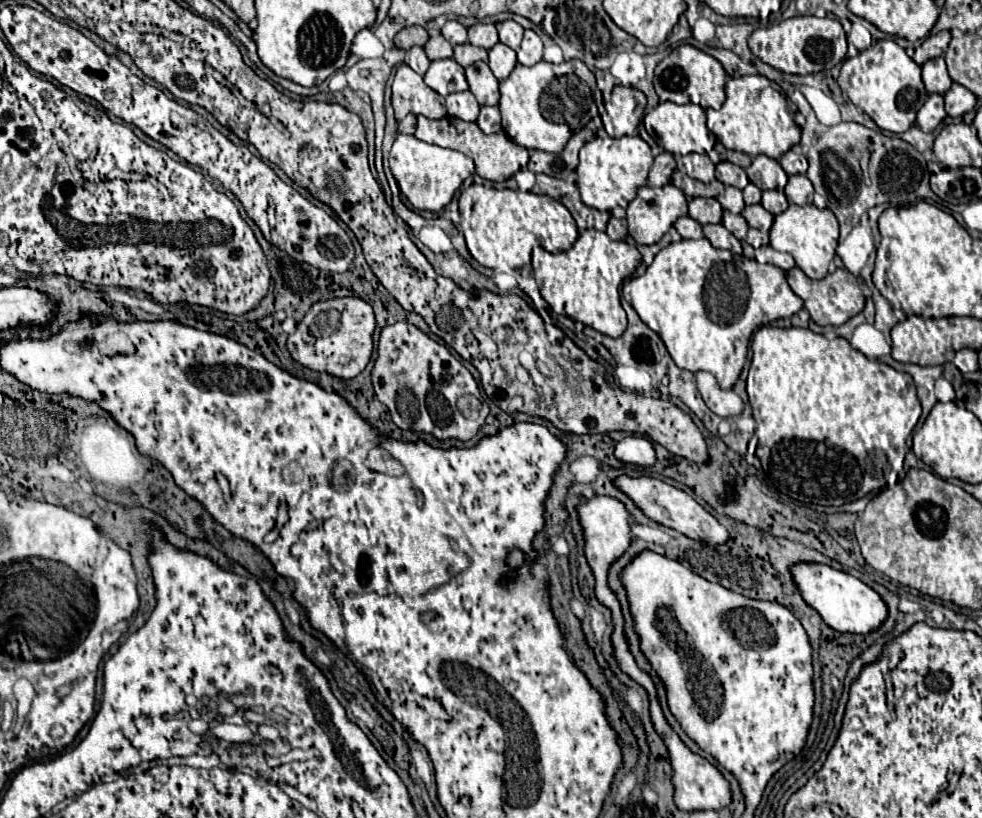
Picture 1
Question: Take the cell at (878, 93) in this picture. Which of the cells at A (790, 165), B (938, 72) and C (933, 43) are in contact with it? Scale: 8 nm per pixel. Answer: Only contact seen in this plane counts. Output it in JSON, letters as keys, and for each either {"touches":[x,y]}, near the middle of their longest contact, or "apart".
{"A":"apart","B":{"touches":[922,81]},"C":{"touches":[915,61]}}

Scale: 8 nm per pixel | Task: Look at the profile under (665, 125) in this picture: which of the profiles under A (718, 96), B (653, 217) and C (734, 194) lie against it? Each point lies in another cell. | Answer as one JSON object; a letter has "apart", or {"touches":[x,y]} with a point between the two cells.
{"A":{"touches":[682,103]},"B":"apart","C":"apart"}

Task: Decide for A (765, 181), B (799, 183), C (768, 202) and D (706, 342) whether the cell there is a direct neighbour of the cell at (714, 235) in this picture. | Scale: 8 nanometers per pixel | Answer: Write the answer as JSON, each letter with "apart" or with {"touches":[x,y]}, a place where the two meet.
{"A":"apart","B":"apart","C":"apart","D":{"touches":[721,248]}}

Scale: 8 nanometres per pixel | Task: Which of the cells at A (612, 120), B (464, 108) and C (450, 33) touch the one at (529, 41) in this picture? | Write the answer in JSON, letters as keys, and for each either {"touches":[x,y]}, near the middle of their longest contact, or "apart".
{"A":"apart","B":"apart","C":"apart"}

